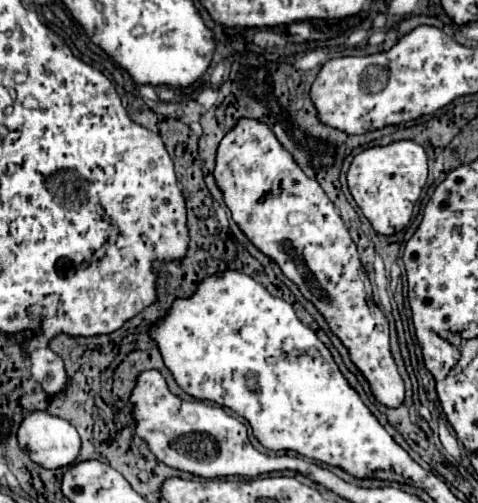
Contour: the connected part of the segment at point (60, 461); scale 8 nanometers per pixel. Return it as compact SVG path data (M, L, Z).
M34 411L28 417L24 417L20 427L18 427L16 437L18 437L20 449L28 451L30 459L34 463L46 467L46 469L58 469L58 467L70 465L78 457L78 451L80 451L78 431L66 419L54 417L54 415L46 413L46 411Z

